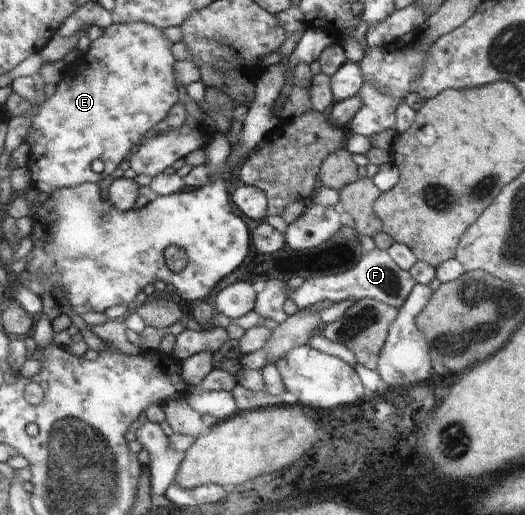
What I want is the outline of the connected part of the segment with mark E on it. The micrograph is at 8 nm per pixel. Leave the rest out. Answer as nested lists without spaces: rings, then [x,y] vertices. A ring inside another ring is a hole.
[[[144,21],[129,22],[126,24],[113,23],[105,28],[97,39],[91,41],[89,51],[84,54],[80,60],[76,61],[75,64],[71,64],[66,68],[62,80],[56,85],[54,94],[46,97],[44,103],[33,110],[34,120],[29,129],[29,135],[26,136],[27,144],[33,148],[33,154],[27,164],[31,173],[31,186],[33,188],[50,194],[53,190],[76,186],[85,182],[98,183],[98,180],[110,176],[110,174],[120,166],[120,162],[130,154],[132,146],[140,144],[142,138],[144,138],[144,134],[146,134],[150,128],[154,128],[158,122],[164,120],[164,116],[168,114],[168,110],[172,108],[172,104],[178,100],[178,88],[176,88],[176,82],[174,82],[176,60],[174,60],[174,56],[172,56],[172,52],[170,52],[170,46],[172,46],[172,42],[166,38],[160,27]],[[94,160],[102,160],[102,162],[104,162],[104,171],[96,173],[92,170],[90,166],[92,166]]]

